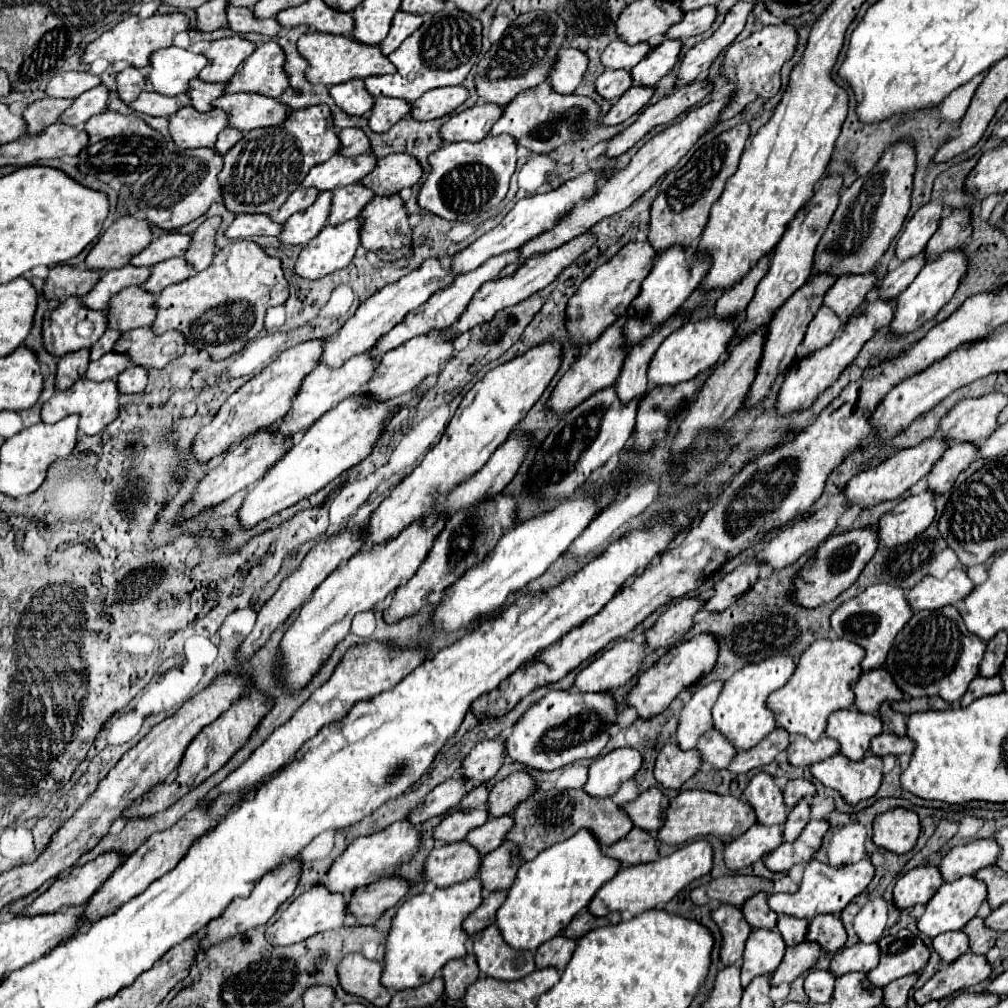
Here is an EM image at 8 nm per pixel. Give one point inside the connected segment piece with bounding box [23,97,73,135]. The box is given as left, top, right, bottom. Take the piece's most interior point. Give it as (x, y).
(41, 114)

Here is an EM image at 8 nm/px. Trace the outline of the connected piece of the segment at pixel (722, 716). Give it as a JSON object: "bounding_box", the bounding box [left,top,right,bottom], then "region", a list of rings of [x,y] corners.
{"bounding_box":[713,655,797,751],"region":[[[773,655],[759,663],[749,663],[737,675],[725,681],[725,687],[713,707],[713,721],[715,729],[719,729],[723,735],[729,735],[729,741],[743,751],[755,747],[759,741],[763,741],[775,727],[775,713],[767,707],[767,699],[773,691],[783,687],[789,677],[793,675],[797,667],[797,659],[791,655]]]}

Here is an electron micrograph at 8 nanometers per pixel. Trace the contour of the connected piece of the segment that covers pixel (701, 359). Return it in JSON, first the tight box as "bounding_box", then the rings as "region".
{"bounding_box":[647,315,735,385],"region":[[[711,315],[711,319],[685,323],[681,329],[665,337],[659,349],[655,351],[647,367],[649,383],[651,385],[677,385],[681,381],[693,379],[697,373],[713,367],[719,359],[725,357],[727,345],[733,339],[733,335],[735,335],[735,321],[717,319],[715,315]]]}

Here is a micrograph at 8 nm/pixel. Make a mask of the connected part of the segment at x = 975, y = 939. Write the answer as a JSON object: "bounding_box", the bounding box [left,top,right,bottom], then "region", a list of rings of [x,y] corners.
{"bounding_box":[965,917,999,955],"region":[[[975,917],[973,921],[969,921],[965,925],[965,933],[969,935],[969,941],[971,941],[971,951],[977,953],[977,955],[985,955],[997,941],[999,933],[993,931],[991,927],[985,925],[985,919],[983,917]]]}

